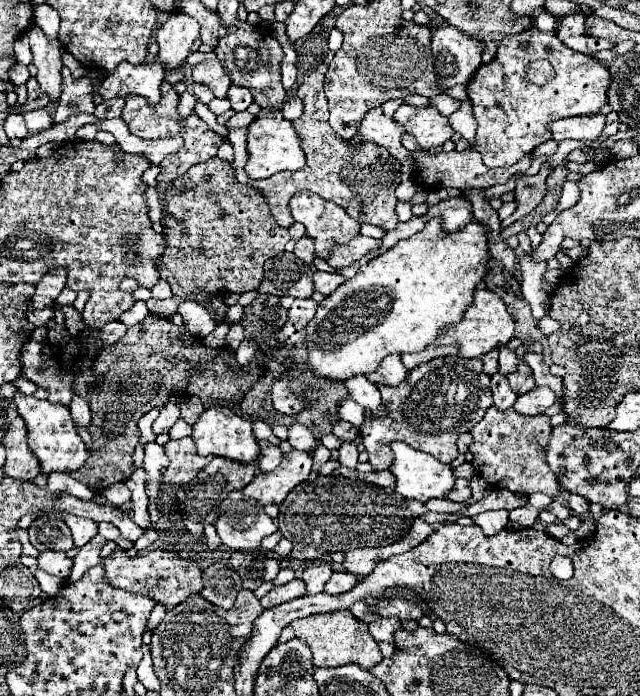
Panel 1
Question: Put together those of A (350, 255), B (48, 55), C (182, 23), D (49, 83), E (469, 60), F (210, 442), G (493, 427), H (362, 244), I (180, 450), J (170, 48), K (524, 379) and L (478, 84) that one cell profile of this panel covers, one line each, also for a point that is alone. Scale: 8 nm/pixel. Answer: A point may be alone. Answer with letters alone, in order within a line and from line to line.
A H
B D
C J
E
F
G
I
K
L

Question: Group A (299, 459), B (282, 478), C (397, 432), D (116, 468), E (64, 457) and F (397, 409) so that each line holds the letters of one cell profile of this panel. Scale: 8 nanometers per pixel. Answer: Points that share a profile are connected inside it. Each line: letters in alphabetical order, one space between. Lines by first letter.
A B
C F
D
E

